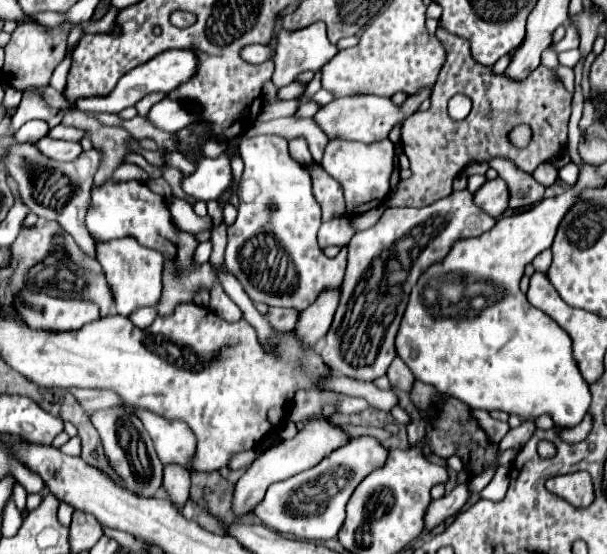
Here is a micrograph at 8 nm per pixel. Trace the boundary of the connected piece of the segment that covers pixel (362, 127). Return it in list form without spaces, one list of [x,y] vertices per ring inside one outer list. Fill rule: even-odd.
[[[422,90],[416,96],[410,96],[402,108],[394,106],[390,98],[382,98],[382,96],[354,96],[354,98],[340,98],[340,100],[332,100],[330,104],[322,106],[314,120],[318,122],[318,126],[322,128],[322,132],[326,132],[326,136],[330,140],[334,138],[342,138],[342,140],[360,140],[366,144],[378,142],[388,138],[388,132],[394,128],[394,124],[406,120],[410,114],[416,112],[416,108],[420,106],[420,102],[424,102],[426,98],[430,98],[430,90]]]

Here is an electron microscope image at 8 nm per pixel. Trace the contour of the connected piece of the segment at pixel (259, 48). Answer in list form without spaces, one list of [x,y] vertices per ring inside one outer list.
[[[250,44],[250,46],[242,48],[242,58],[250,64],[260,64],[260,62],[268,60],[268,54],[270,54],[270,48],[262,46],[262,44]]]

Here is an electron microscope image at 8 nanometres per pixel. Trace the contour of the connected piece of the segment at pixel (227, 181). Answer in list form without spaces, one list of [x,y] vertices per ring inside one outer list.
[[[228,150],[214,160],[202,158],[202,162],[198,162],[196,166],[196,172],[182,182],[184,192],[198,200],[218,200],[232,186],[234,186],[234,174],[230,168]]]

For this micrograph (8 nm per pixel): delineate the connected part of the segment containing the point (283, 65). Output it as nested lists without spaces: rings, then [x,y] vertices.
[[[316,22],[304,30],[286,32],[282,30],[278,34],[278,46],[276,46],[276,58],[274,58],[274,74],[272,82],[274,86],[282,88],[300,72],[306,70],[320,70],[326,62],[334,58],[336,46],[330,44],[326,38],[326,26],[322,22]]]

